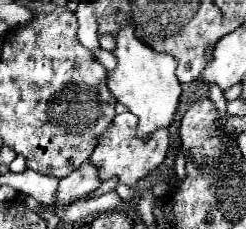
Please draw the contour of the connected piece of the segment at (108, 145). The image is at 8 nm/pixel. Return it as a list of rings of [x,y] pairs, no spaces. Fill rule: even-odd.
[[[123,112],[123,114],[117,114],[111,126],[97,138],[97,144],[89,162],[97,168],[101,182],[109,178],[117,178],[121,184],[133,186],[137,180],[149,176],[165,160],[165,154],[169,148],[169,130],[157,130],[157,134],[149,138],[149,142],[137,142],[133,130],[135,130],[135,116],[129,112]]]

